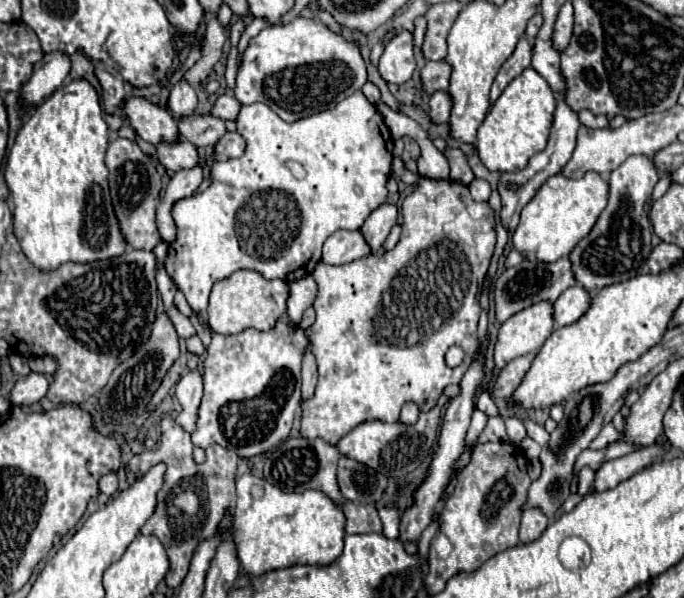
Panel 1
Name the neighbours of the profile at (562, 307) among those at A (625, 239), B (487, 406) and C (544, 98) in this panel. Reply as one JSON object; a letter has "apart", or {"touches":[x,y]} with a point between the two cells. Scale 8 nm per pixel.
{"A":{"touches":[584,288]},"B":"apart","C":"apart"}

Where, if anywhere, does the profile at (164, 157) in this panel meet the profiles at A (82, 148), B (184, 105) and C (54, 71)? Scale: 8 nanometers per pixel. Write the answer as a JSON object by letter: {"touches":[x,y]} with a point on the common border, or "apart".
{"A":"apart","B":"apart","C":"apart"}

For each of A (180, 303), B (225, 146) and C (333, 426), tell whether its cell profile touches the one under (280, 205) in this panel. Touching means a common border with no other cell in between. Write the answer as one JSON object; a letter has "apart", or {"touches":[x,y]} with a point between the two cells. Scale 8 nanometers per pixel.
{"A":{"touches":[187,301]},"B":{"touches":[244,148]},"C":{"touches":[391,165]}}

